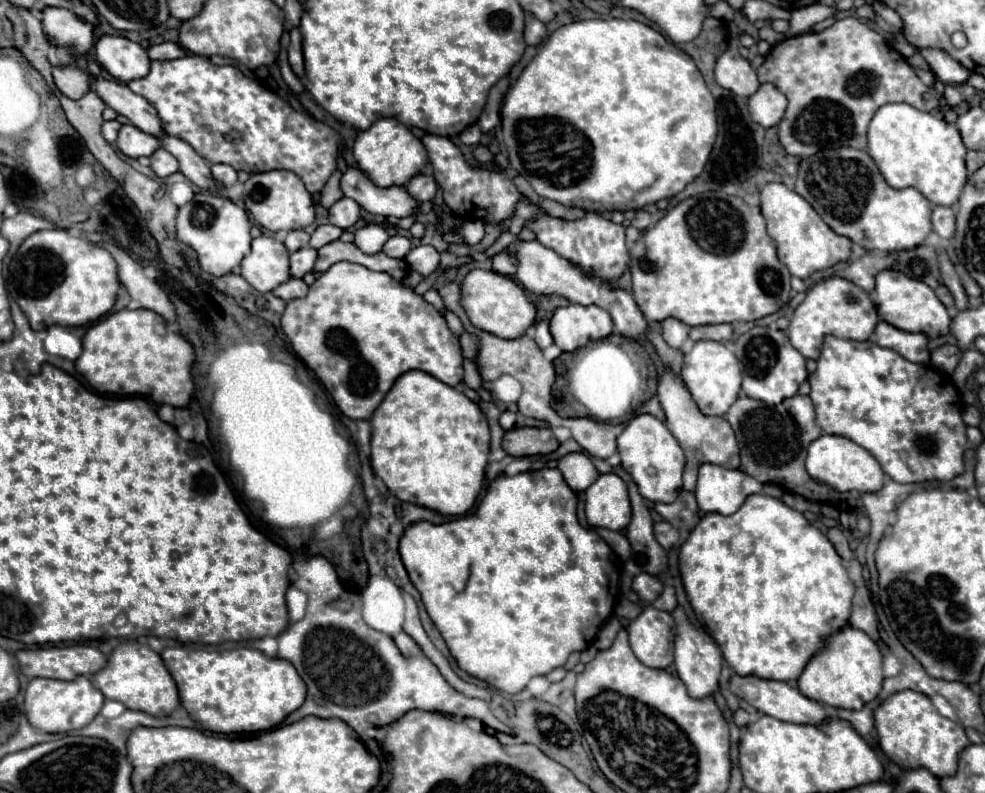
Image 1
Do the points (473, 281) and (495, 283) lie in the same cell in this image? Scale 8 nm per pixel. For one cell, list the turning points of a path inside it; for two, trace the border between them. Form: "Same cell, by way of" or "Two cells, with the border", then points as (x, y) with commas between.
Same cell, by way of (484, 279)

